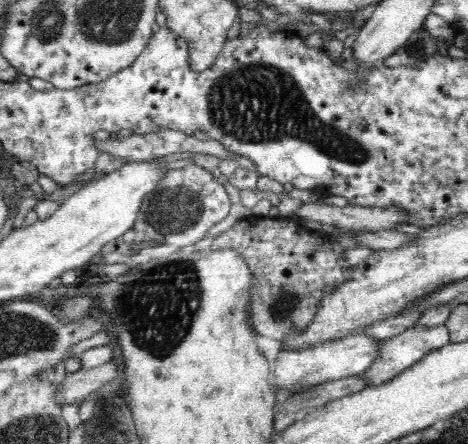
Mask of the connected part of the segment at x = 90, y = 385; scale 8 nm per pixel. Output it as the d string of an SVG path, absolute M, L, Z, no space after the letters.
M112 360L93 368L82 367L76 372L67 372L64 380L57 386L55 403L63 407L78 402L118 378L118 374L120 374L120 366Z

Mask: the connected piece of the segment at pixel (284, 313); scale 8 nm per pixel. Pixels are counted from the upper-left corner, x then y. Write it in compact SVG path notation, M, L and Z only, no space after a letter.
M250 215L227 232L219 234L210 251L236 249L248 263L252 273L251 301L248 317L254 332L284 342L290 332L306 330L318 314L320 302L346 282L346 260L332 248L333 239L322 232L298 226L293 217L262 217Z

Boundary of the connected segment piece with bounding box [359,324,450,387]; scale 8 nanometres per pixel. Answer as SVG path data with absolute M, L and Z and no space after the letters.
M440 324L432 328L410 328L404 332L384 339L381 342L378 356L372 361L371 367L367 371L361 372L359 376L365 378L368 387L378 386L392 377L398 376L400 372L410 368L420 357L428 354L435 348L443 347L450 342L449 328L446 324Z

